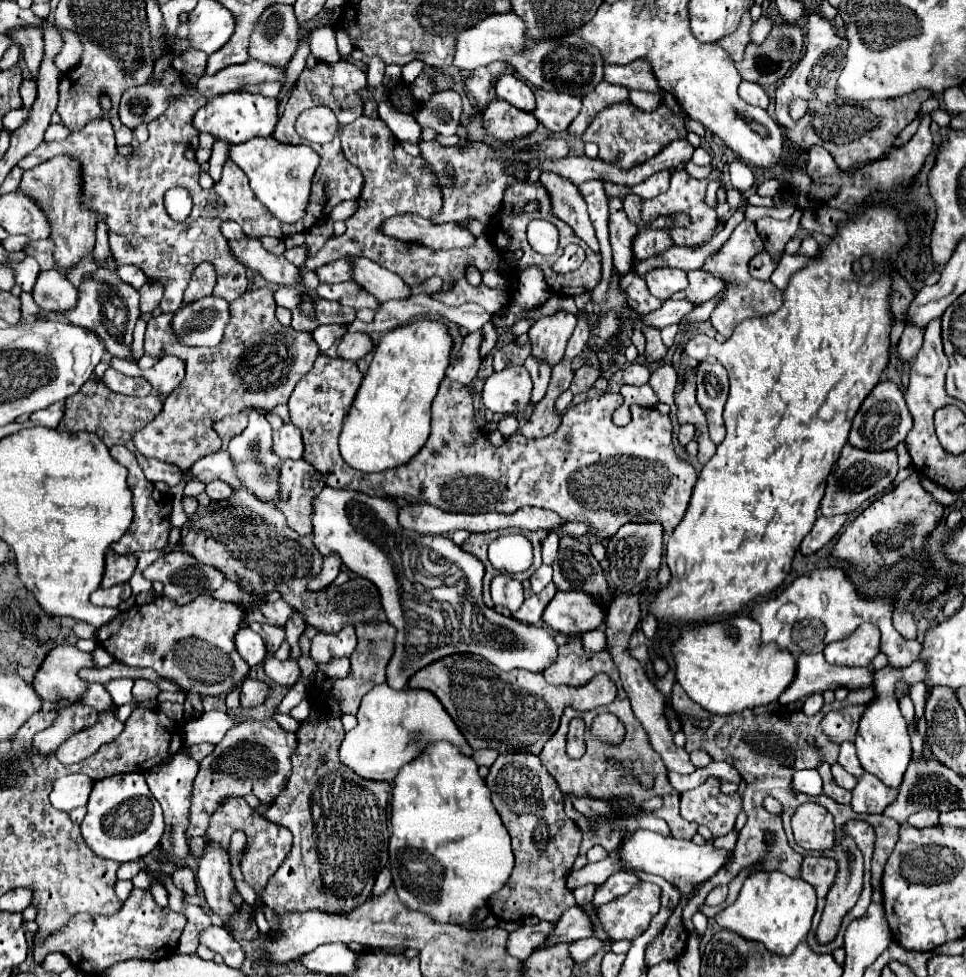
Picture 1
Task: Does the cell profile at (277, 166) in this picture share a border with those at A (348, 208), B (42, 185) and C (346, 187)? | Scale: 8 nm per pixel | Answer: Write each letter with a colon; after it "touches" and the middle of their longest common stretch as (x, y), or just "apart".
A: apart
B: apart
C: touches (265, 205)

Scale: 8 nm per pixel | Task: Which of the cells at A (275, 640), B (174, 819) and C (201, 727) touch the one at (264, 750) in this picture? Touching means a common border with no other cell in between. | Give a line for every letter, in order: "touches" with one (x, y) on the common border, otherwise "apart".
A: apart
B: touches (191, 800)
C: touches (225, 733)

